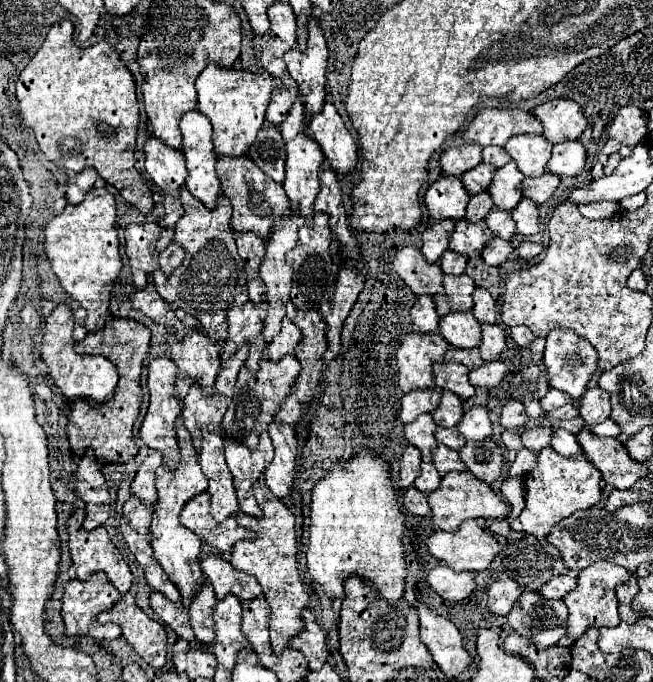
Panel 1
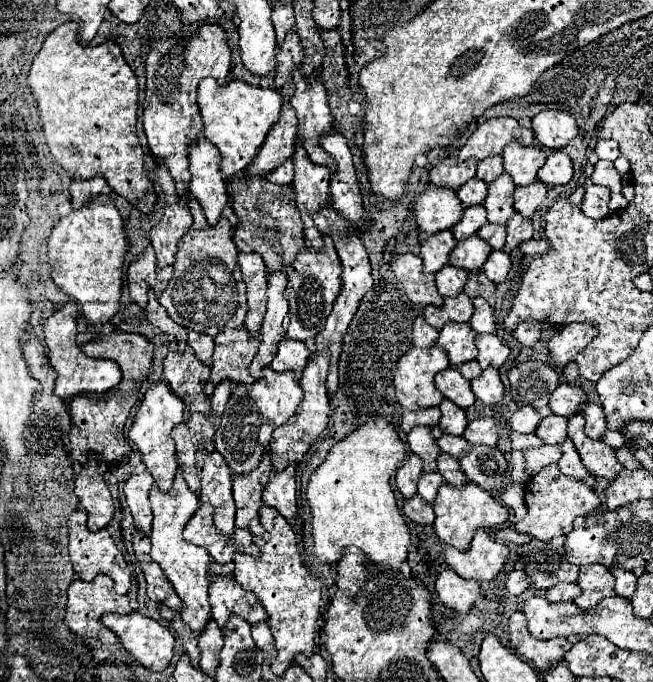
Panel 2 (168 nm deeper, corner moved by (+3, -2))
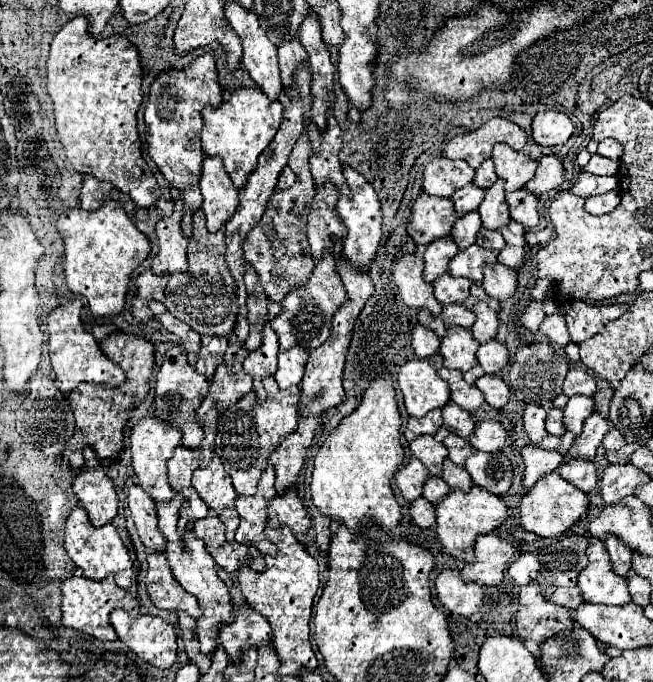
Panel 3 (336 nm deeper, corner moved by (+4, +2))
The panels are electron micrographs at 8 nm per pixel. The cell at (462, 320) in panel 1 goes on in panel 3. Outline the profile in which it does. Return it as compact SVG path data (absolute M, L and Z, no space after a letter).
M460 325L448 327L440 343L440 355L444 357L444 367L458 371L472 369L478 363L476 349L478 341L472 337L468 329L462 329Z

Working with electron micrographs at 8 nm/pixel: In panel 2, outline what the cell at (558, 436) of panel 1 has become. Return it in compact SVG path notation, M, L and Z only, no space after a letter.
M571 439L563 441L563 457L559 459L557 465L559 465L559 471L567 477L573 477L573 479L579 479L579 481L585 481L585 477L589 477L589 471L581 463L581 457L579 457Z

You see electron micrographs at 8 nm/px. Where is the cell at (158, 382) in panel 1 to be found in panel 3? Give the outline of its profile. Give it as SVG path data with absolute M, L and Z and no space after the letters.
M150 409L130 431L132 467L134 467L134 473L138 475L138 485L142 485L154 501L170 501L174 497L174 491L170 489L170 483L168 483L166 461L172 457L172 451L180 445L180 437L182 437L182 431L158 419L154 409Z

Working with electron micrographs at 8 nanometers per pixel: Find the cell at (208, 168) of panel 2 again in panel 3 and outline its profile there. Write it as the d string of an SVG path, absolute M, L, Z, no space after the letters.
M204 157L200 191L204 197L202 211L206 215L206 227L210 233L214 233L234 215L238 207L238 189L232 185L228 173L224 171L220 157Z

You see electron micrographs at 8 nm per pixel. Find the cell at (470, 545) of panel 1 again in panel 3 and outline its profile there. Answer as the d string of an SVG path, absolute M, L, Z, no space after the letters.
M484 533L476 539L476 561L464 563L460 577L480 585L500 585L506 565L512 561L516 547L498 535Z

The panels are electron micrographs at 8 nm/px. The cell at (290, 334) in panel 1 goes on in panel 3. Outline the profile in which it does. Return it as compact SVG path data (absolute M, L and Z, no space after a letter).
M302 347L286 349L278 353L278 369L274 373L276 383L286 389L290 385L300 385L304 375L304 363L308 359L308 351Z

